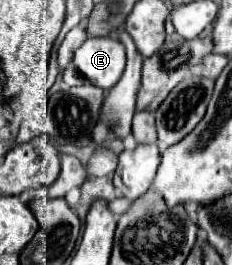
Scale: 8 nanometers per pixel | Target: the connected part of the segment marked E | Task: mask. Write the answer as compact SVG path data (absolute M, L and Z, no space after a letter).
M87 37L75 51L73 65L101 89L111 89L123 75L125 49L111 37Z

